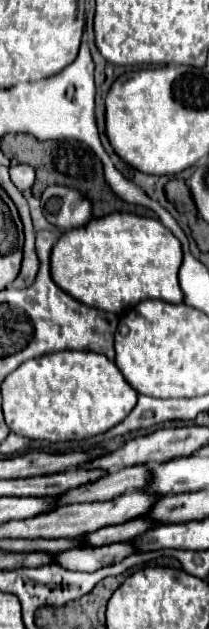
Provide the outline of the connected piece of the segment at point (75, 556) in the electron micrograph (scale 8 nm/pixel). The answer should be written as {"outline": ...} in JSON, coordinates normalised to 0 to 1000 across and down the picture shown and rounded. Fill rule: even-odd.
{"outline":[[[531,863],[493,870],[378,870],[254,882],[254,895],[340,908],[464,908],[502,898],[589,892],[646,873],[627,863]]]}

